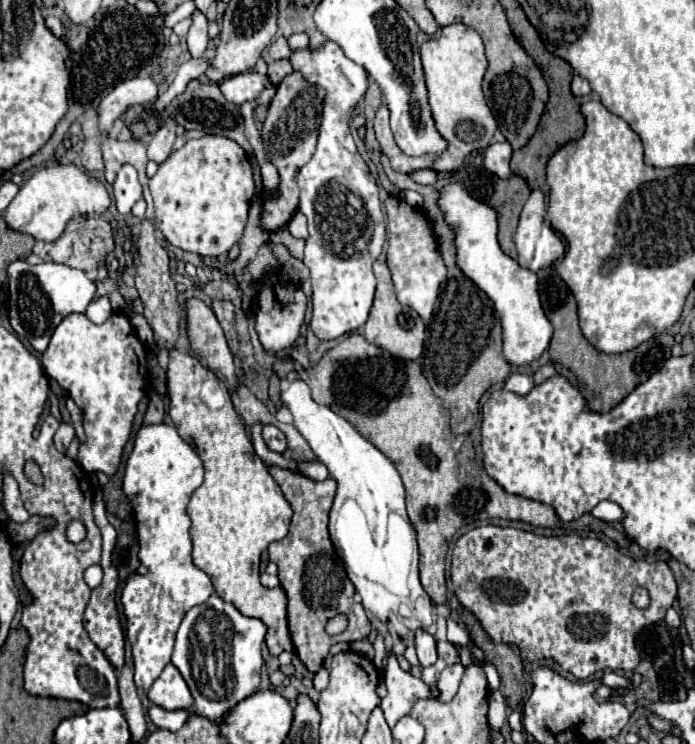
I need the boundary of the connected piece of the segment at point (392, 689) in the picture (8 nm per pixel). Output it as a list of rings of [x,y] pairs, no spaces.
[[[389,655],[387,663],[385,663],[383,681],[387,685],[387,695],[381,701],[381,709],[385,713],[389,727],[393,727],[401,717],[409,715],[409,711],[417,699],[431,697],[429,687],[421,679],[403,671],[399,667],[399,661],[395,655]]]

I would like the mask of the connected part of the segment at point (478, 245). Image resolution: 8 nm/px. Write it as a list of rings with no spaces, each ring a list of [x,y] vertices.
[[[451,183],[441,191],[441,199],[439,199],[439,207],[445,213],[445,219],[449,225],[453,225],[457,229],[457,265],[459,269],[483,291],[487,293],[487,297],[493,301],[499,317],[501,317],[501,325],[503,325],[503,357],[509,365],[515,367],[523,367],[523,365],[531,365],[533,361],[537,361],[543,351],[549,347],[551,335],[553,335],[553,327],[549,323],[549,319],[545,317],[545,311],[541,307],[539,301],[539,293],[537,293],[537,275],[529,269],[523,269],[515,259],[511,259],[509,255],[505,255],[497,243],[497,213],[485,205],[475,201],[461,183]]]

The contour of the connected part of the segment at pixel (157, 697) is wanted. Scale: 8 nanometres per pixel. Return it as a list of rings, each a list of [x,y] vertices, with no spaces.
[[[171,663],[163,669],[159,679],[149,687],[147,697],[151,703],[155,703],[167,711],[193,707],[193,697],[187,689],[187,683],[183,681],[177,667]]]

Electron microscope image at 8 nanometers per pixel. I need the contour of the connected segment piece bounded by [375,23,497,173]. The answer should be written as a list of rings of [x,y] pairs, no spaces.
[[[453,23],[443,27],[437,37],[427,39],[421,45],[421,61],[423,61],[423,73],[427,81],[427,93],[429,93],[429,105],[431,115],[435,121],[435,129],[439,129],[439,135],[447,141],[447,149],[441,155],[421,155],[421,157],[409,157],[405,155],[393,139],[391,127],[389,127],[389,109],[387,105],[381,105],[375,115],[375,135],[381,145],[381,151],[389,157],[391,167],[399,173],[413,173],[417,169],[433,169],[437,173],[449,171],[453,173],[463,159],[471,151],[485,149],[493,133],[497,131],[497,121],[491,115],[491,109],[485,103],[481,81],[487,69],[487,59],[483,51],[483,41],[479,33],[463,23]]]

